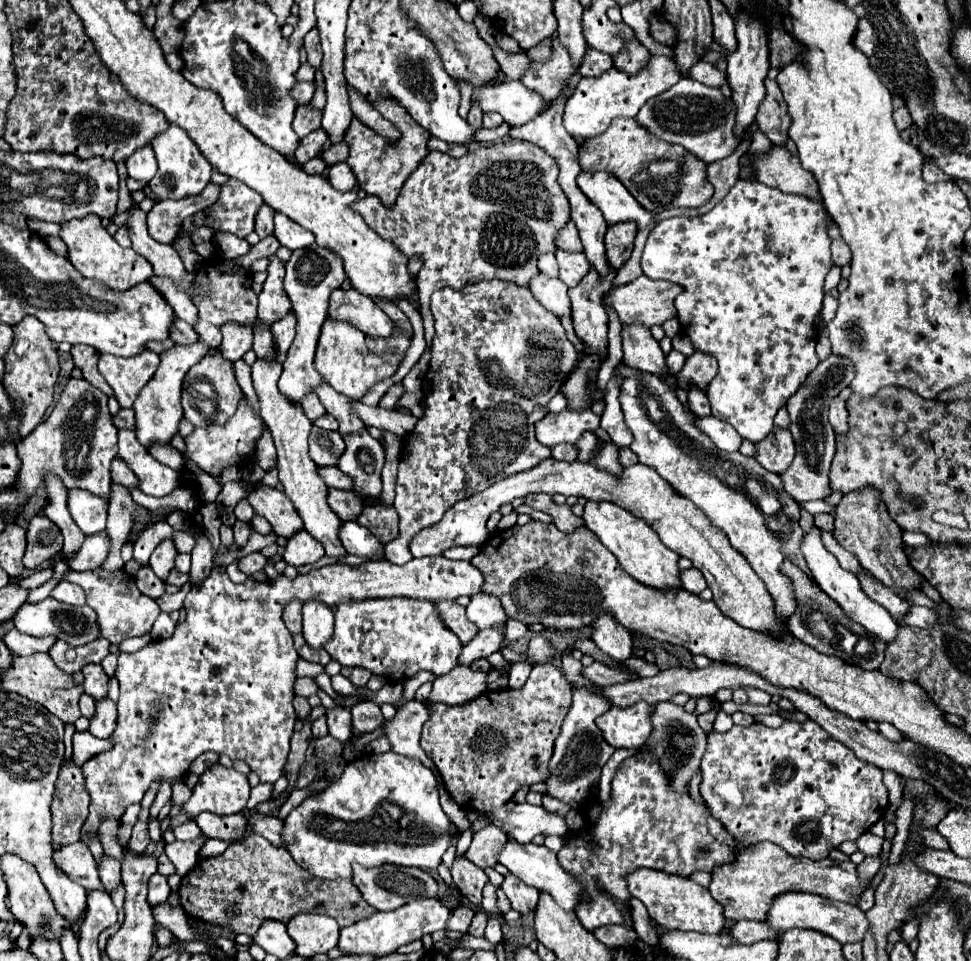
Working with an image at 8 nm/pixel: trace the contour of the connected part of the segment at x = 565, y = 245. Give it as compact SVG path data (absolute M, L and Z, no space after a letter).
M568 222L560 232L556 232L556 248L566 252L582 252L578 230L572 222Z

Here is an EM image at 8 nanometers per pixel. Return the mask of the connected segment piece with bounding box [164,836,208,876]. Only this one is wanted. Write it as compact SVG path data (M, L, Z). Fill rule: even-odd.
M202 836L200 840L188 840L188 842L172 842L166 846L166 856L174 862L180 876L186 876L198 862L198 850L204 846L208 838Z

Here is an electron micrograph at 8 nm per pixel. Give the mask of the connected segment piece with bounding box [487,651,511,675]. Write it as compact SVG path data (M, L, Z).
M500 651L491 654L487 660L490 662L492 668L499 671L501 675L509 673L511 664L506 661Z

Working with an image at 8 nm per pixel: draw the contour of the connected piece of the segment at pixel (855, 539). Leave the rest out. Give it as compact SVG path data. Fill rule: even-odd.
M864 488L842 496L842 502L836 508L834 538L842 548L852 552L860 560L860 564L892 592L902 596L900 590L906 588L920 590L922 576L908 566L904 544L902 544L902 530L888 516L888 510L880 500L880 492L876 492L874 488Z

